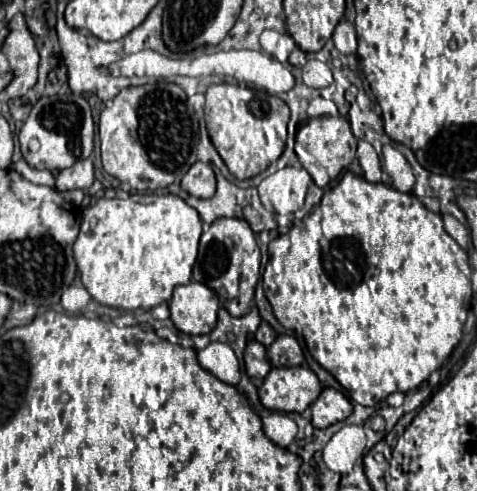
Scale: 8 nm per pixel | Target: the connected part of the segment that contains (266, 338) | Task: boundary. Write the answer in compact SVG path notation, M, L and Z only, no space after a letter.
M262 322L260 328L258 328L258 332L256 332L256 340L268 348L274 342L274 338L276 338L276 332L272 330L272 326L266 324L266 322Z

